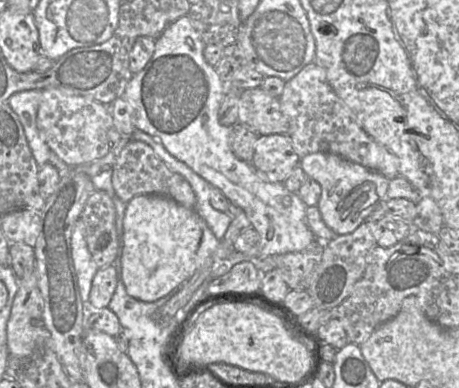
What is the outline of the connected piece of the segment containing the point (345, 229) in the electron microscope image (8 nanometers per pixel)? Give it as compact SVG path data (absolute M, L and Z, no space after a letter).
M311 153L301 158L299 167L320 184L322 192L316 206L324 223L337 235L352 233L388 200L388 178L340 155Z

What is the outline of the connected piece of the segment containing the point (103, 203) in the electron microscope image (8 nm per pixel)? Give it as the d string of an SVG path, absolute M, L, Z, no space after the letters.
M102 190L88 197L80 219L85 226L88 250L98 268L113 265L119 248L112 198Z

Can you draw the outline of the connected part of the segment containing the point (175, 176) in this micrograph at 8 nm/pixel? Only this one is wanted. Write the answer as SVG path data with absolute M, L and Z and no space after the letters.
M131 141L121 150L113 165L112 186L115 195L124 203L141 194L170 197L179 204L193 209L196 203L196 196L189 182L180 174L171 171L154 150L142 141Z

